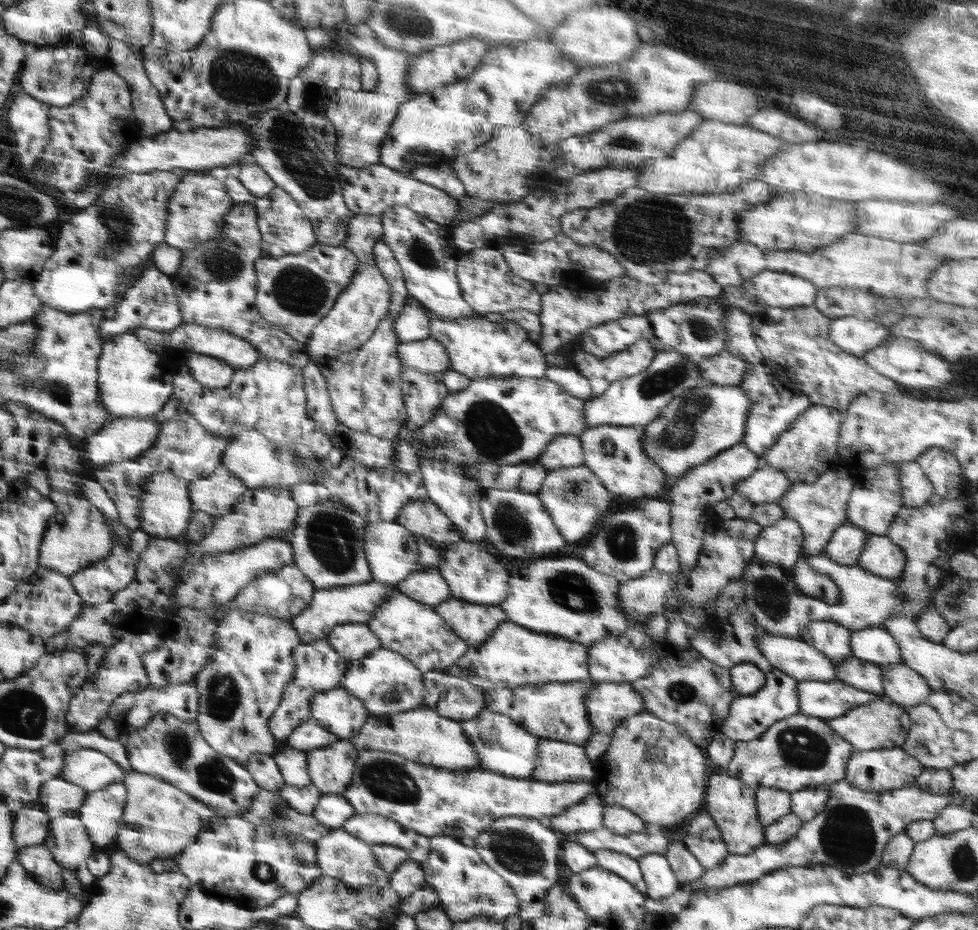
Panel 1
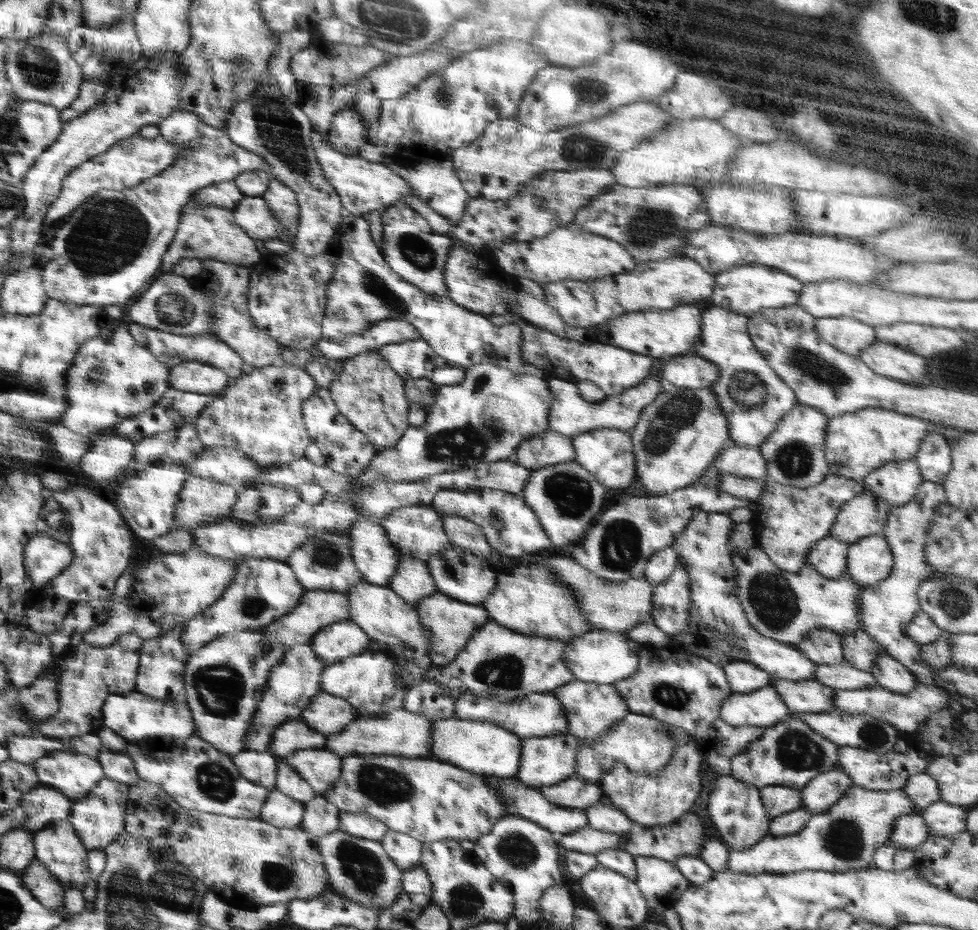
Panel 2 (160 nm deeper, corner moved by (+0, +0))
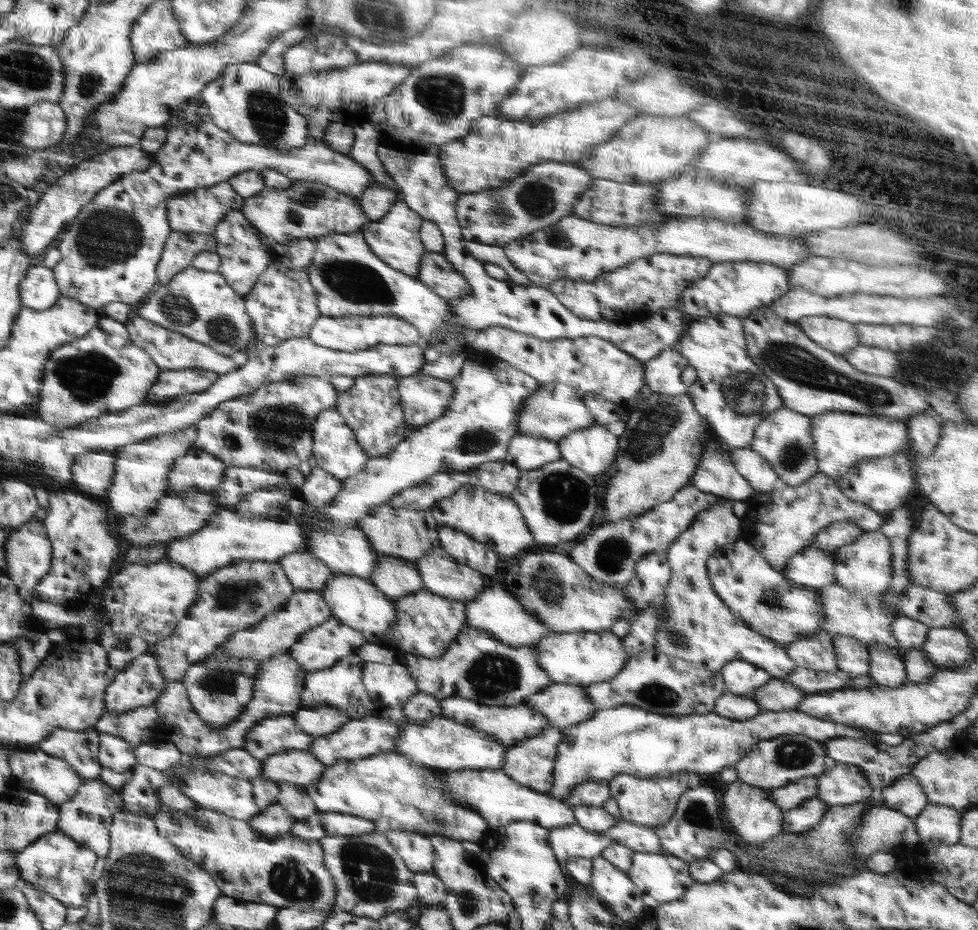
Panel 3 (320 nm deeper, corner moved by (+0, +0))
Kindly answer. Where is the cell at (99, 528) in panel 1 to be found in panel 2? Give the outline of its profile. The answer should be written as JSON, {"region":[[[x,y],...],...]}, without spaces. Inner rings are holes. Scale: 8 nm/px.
{"region":[[[50,533],[34,536],[23,554],[23,565],[35,588],[58,576],[74,558],[70,544],[56,541]]]}

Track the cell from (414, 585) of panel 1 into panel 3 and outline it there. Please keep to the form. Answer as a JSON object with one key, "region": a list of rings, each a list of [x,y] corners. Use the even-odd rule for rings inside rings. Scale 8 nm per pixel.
{"region":[[[382,558],[372,569],[369,581],[392,599],[422,591],[423,582],[419,570],[412,562],[399,558]]]}

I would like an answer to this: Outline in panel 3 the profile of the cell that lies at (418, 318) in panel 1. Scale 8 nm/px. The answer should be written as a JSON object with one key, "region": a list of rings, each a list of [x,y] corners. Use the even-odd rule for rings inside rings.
{"region":[[[321,314],[314,321],[307,337],[314,344],[344,352],[362,351],[380,344],[410,344],[421,341],[418,329],[397,316],[355,316],[339,319]]]}

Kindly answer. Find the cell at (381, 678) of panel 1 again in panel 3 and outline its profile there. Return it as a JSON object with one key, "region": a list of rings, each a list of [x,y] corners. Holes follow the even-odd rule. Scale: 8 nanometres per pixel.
{"region":[[[355,654],[345,656],[330,668],[308,673],[306,676],[306,687],[304,688],[301,708],[314,708],[327,705],[341,710],[351,720],[370,717],[372,714],[372,703],[368,692],[364,689],[361,674],[364,663]]]}

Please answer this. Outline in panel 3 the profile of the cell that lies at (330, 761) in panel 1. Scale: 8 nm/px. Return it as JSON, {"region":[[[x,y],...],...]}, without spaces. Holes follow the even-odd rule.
{"region":[[[284,751],[280,754],[269,756],[263,760],[263,778],[270,779],[275,783],[291,782],[292,784],[313,785],[316,784],[322,773],[325,764],[314,758],[311,752],[306,751]]]}

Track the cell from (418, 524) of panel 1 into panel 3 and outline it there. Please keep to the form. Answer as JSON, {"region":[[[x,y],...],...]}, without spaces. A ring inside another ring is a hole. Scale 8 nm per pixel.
{"region":[[[384,503],[374,508],[370,515],[358,520],[356,527],[367,536],[378,556],[384,558],[392,557],[414,562],[424,558],[430,550],[434,550],[434,546],[441,547],[439,539],[441,527],[432,516],[430,509],[394,508],[390,503]]]}

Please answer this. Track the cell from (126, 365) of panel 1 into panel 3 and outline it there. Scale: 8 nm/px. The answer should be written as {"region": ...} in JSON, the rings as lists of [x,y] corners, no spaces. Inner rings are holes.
{"region":[[[104,314],[94,330],[51,352],[43,370],[40,404],[36,404],[34,414],[48,426],[66,429],[83,425],[104,415],[127,411],[128,408],[146,403],[148,392],[159,379],[160,370],[151,355],[131,339],[126,324]]]}

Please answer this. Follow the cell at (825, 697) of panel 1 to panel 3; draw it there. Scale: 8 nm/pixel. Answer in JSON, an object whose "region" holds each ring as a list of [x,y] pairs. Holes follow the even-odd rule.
{"region":[[[773,678],[770,683],[756,688],[750,696],[762,711],[783,711],[797,708],[797,704],[806,696],[804,691],[784,682],[781,678]]]}

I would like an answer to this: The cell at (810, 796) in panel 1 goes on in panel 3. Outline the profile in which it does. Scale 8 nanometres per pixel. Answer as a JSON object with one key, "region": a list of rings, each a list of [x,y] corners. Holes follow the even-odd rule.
{"region":[[[837,763],[828,772],[823,772],[818,777],[816,797],[820,797],[828,806],[844,806],[853,802],[870,800],[875,791],[860,767],[853,764]]]}

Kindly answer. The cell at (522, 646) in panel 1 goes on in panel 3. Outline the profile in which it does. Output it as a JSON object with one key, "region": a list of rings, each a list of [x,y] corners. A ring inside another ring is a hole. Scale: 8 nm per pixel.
{"region":[[[464,627],[439,656],[429,659],[414,653],[397,656],[396,662],[406,667],[414,677],[419,692],[438,700],[460,696],[479,704],[496,707],[520,705],[531,694],[550,687],[551,678],[539,667],[533,644],[508,646],[491,632]]]}

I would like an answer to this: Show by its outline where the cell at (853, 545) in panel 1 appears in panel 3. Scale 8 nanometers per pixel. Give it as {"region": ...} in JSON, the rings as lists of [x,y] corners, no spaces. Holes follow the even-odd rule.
{"region":[[[811,544],[788,559],[780,571],[795,586],[819,589],[835,582],[834,567],[833,553],[820,551],[816,544]]]}

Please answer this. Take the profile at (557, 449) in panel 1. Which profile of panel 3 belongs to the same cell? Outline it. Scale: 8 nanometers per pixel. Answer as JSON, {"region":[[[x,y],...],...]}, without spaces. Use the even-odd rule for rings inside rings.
{"region":[[[520,434],[512,438],[504,461],[520,471],[530,471],[561,459],[558,442]]]}

